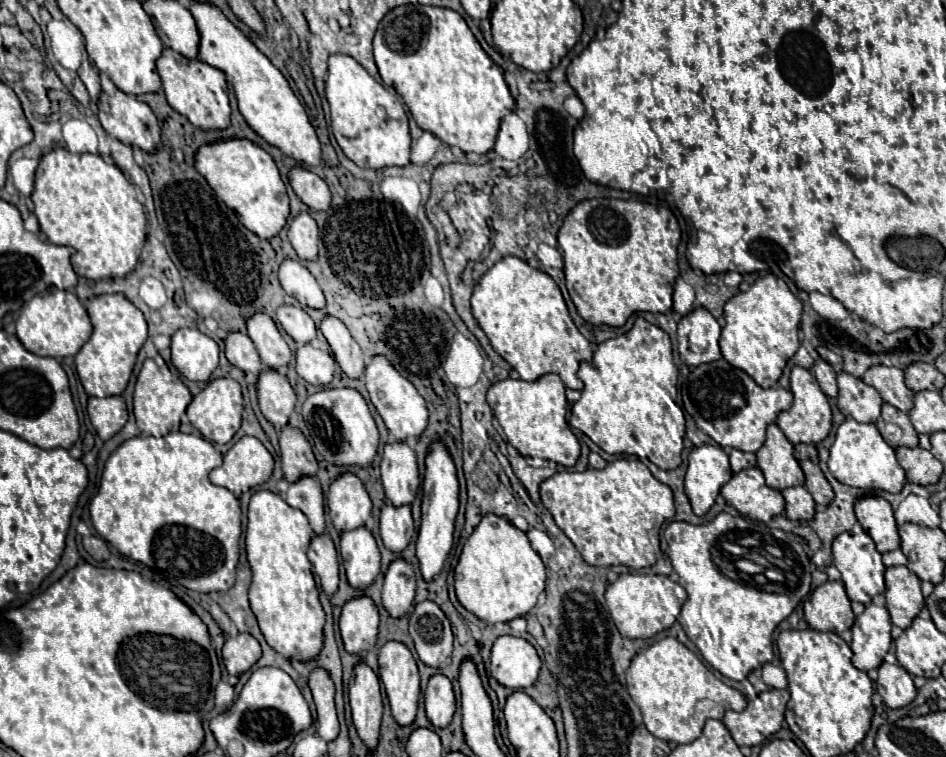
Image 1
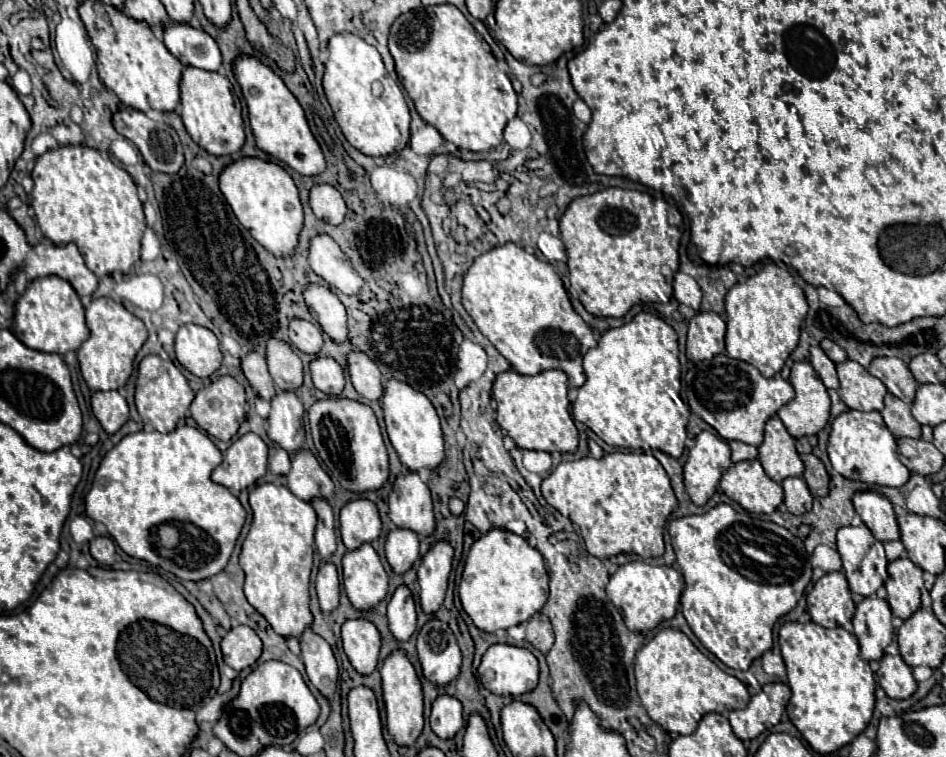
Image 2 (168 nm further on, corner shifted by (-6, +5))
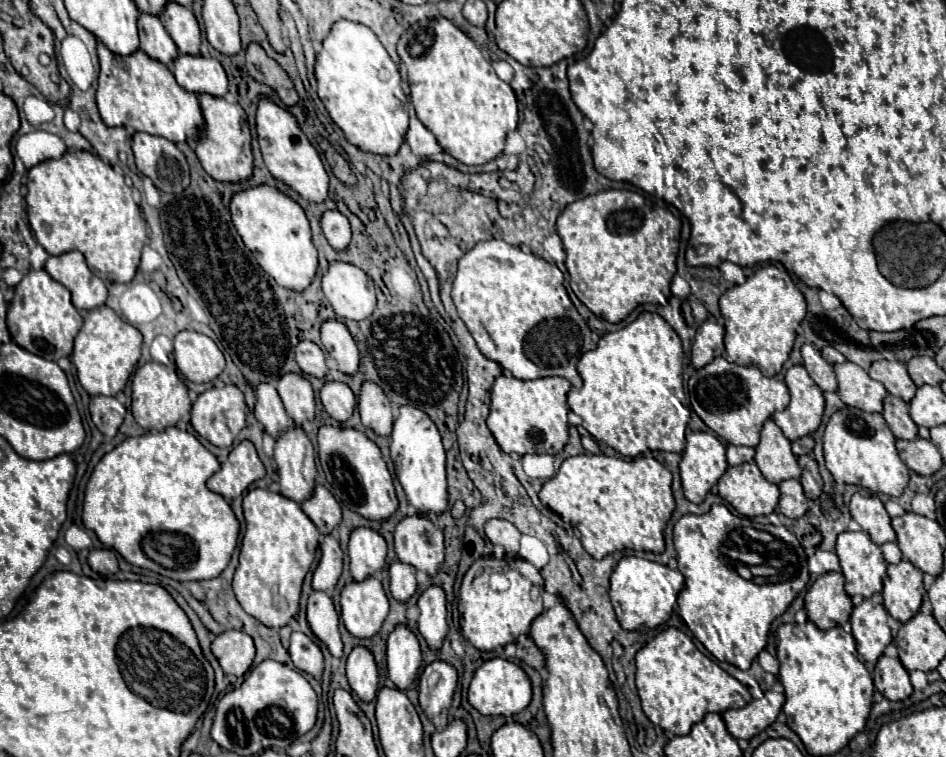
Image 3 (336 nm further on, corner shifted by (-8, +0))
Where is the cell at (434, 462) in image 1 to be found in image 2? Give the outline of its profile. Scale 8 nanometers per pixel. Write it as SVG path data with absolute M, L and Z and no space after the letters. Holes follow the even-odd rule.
M448 539L436 541L418 567L418 585L420 585L420 603L422 609L432 615L444 601L444 593L448 587L448 577L452 569L454 549Z

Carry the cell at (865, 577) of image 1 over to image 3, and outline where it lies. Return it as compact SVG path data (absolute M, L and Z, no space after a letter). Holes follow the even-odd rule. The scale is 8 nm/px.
M842 532L836 540L836 554L840 558L842 574L846 578L846 592L870 598L882 592L882 578L886 576L886 560L880 546L876 546L866 532Z

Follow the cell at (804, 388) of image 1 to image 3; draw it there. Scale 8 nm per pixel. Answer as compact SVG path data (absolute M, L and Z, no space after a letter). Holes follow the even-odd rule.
M800 364L792 366L786 372L784 382L790 390L792 400L782 412L774 414L772 420L782 428L788 440L814 434L822 422L822 412L824 412L822 390L814 384L806 368Z

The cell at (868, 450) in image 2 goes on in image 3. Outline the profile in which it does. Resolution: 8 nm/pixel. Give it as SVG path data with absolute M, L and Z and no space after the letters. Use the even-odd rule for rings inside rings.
M842 408L834 412L824 430L824 460L836 482L856 484L874 494L902 496L908 484L908 468L896 452L896 438L882 414L868 414L858 408Z

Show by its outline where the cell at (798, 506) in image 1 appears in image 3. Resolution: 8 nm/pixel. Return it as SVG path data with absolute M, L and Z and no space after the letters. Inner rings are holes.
M784 480L780 486L780 502L778 510L788 518L800 518L808 510L808 500L802 492L802 486L798 480Z

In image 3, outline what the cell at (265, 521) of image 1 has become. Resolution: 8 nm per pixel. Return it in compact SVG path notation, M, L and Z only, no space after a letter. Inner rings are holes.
M254 488L242 502L246 532L240 546L240 564L234 572L232 590L240 606L260 620L264 626L286 626L298 614L302 578L316 558L318 538L316 526L292 500L284 500L278 492Z

